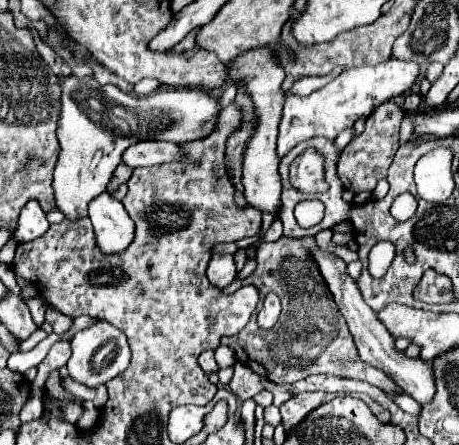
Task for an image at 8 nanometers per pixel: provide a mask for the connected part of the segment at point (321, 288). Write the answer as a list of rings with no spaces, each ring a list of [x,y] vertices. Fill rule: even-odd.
[[[281,236],[275,242],[261,242],[257,248],[257,268],[247,278],[235,278],[225,292],[235,292],[245,284],[253,284],[259,294],[269,290],[281,298],[281,318],[269,330],[263,330],[255,324],[245,326],[239,334],[221,338],[223,346],[229,346],[235,352],[235,358],[251,368],[255,374],[275,382],[275,384],[293,384],[311,374],[331,374],[339,378],[355,378],[369,382],[385,392],[401,392],[395,388],[383,372],[375,370],[363,362],[355,350],[351,332],[345,324],[343,314],[339,314],[337,304],[323,280],[313,252],[317,250],[315,238],[289,238]]]

